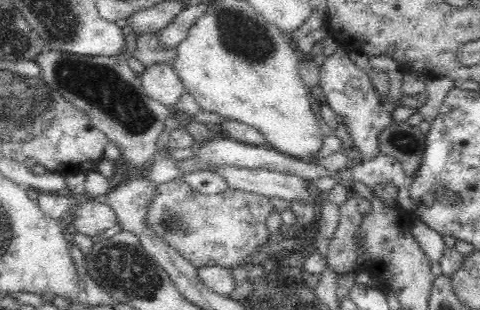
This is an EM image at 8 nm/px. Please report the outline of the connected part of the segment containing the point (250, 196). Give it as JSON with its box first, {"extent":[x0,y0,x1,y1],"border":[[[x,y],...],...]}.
{"extent":[147,180,273,269],"border":[[[184,180],[158,185],[147,206],[148,226],[196,269],[206,266],[237,267],[270,236],[266,218],[273,212],[268,197],[230,187],[221,194],[194,191]]]}

